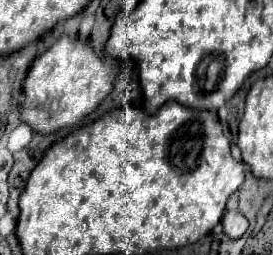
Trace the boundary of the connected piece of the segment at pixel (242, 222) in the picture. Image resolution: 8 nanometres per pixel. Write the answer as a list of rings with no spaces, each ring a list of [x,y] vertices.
[[[227,210],[223,216],[223,228],[225,228],[227,238],[241,238],[247,232],[249,222],[237,210]]]

